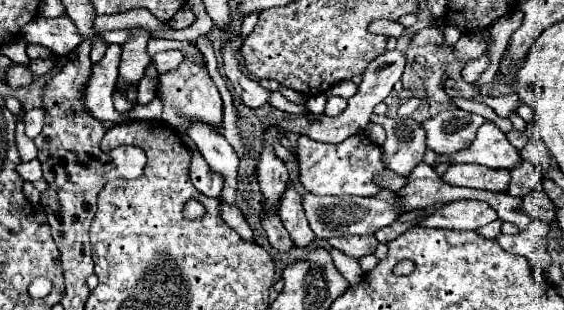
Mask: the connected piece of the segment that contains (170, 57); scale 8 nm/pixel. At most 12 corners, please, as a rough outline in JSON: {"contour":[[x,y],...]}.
{"contour":[[181,51],[155,53],[151,59],[159,73],[183,61]]}

